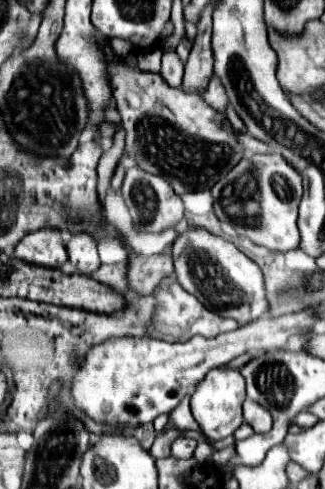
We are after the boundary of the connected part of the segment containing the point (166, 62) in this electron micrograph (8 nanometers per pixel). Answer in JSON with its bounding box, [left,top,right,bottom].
[161,49,183,87]

